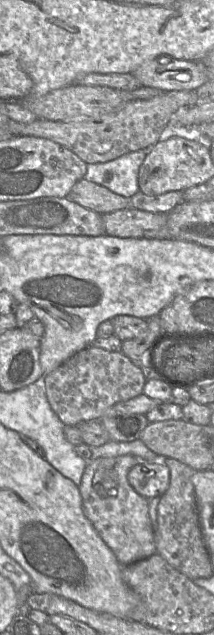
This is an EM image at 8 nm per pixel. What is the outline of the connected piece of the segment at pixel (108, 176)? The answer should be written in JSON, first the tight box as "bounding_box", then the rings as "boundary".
{"bounding_box":[85,150,148,199],"boundary":[[[137,150],[105,163],[87,165],[85,179],[130,199],[139,192],[138,172],[148,150]]]}

